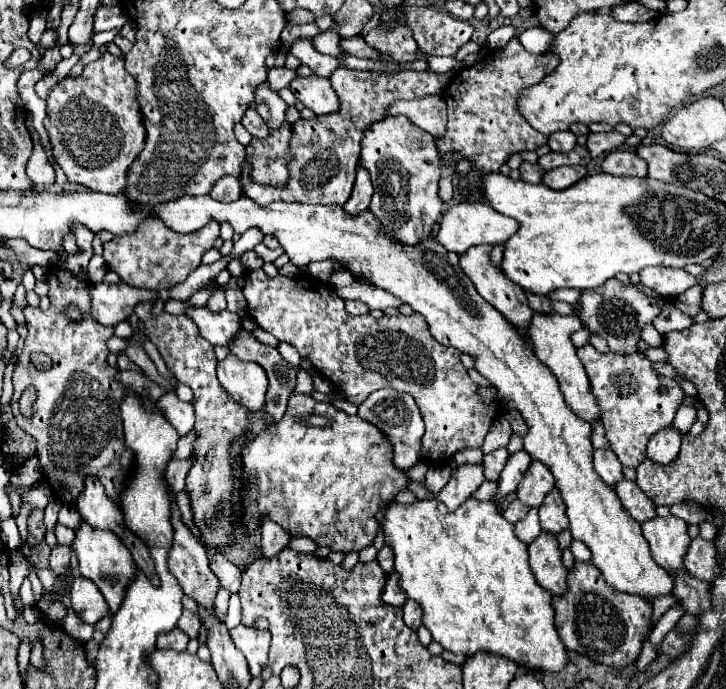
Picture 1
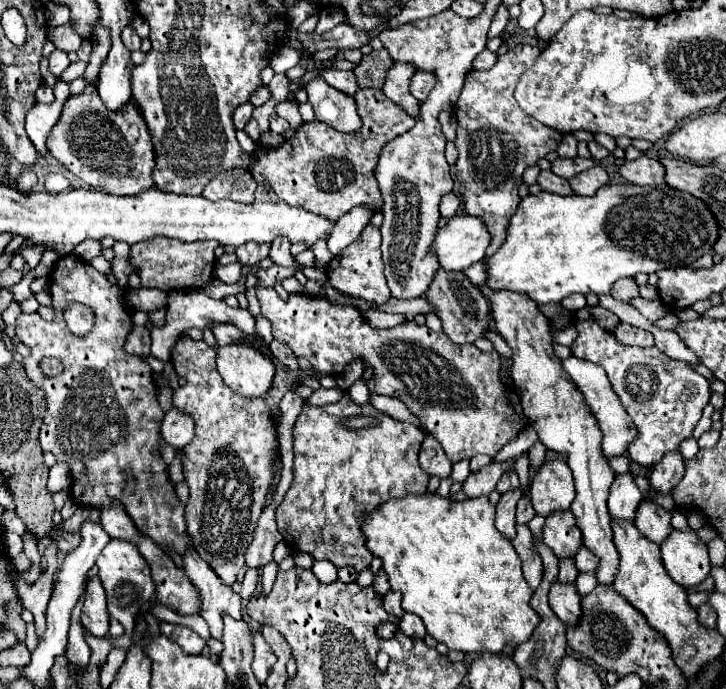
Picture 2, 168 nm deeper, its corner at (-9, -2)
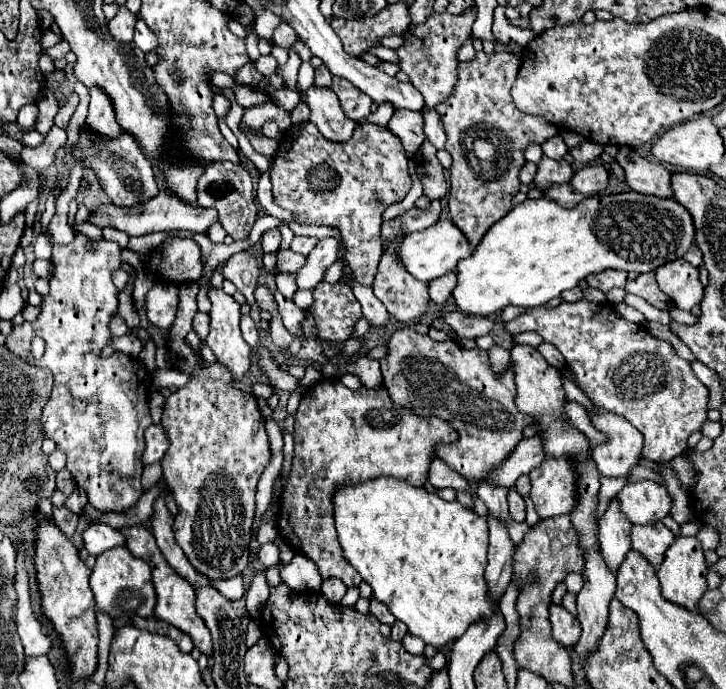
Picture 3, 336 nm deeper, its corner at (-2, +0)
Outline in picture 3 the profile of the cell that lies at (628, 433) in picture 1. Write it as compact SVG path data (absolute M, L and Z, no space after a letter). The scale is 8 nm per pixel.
M581 299L575 303L563 301L559 307L553 307L553 309L547 309L547 307L525 309L525 313L505 323L505 331L509 335L517 335L523 331L535 331L543 337L543 341L553 343L565 357L567 369L573 373L577 387L597 407L627 419L635 429L641 431L641 435L645 437L643 457L649 461L655 461L655 463L671 461L675 455L685 453L689 435L701 431L703 423L707 421L709 391L695 377L691 363L681 359L669 341L649 335L645 325L629 323L617 317L613 305L609 307L607 303L593 303L593 301Z

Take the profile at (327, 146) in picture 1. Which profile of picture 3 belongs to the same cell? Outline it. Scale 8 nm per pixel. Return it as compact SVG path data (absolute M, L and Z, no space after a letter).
M297 123L291 125L281 141L279 149L273 157L271 165L271 183L273 183L273 197L275 203L295 215L295 221L301 225L329 225L337 227L343 235L343 243L347 247L345 263L351 267L355 281L361 285L373 285L373 279L377 275L377 265L383 253L381 247L381 215L383 211L401 199L411 189L411 177L409 177L409 159L405 155L405 149L397 135L393 135L385 127L377 127L373 123L359 123L355 127L355 133L345 143L333 143L327 141L319 129L311 123Z

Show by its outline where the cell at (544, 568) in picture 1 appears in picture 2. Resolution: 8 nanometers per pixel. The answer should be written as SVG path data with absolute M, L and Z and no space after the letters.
M556 579L556 583L552 583L552 589L548 593L548 603L552 607L552 611L566 623L566 625L574 625L580 617L580 595L574 587L574 583L562 583Z

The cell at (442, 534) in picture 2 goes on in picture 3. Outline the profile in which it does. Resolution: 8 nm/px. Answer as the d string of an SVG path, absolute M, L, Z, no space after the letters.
M377 477L367 483L353 483L353 485L339 485L333 493L333 519L335 519L335 529L337 529L337 539L343 549L343 557L361 573L363 581L367 581L373 589L373 595L377 601L385 603L387 609L393 613L393 617L401 623L407 625L409 635L421 637L425 643L433 647L443 647L447 643L453 643L459 639L467 627L483 617L489 617L493 613L493 601L487 599L487 587L485 587L485 565L487 565L487 519L479 517L473 509L463 507L459 501L443 501L435 493L427 493L425 487L415 487L407 481L401 479L391 479L391 477Z

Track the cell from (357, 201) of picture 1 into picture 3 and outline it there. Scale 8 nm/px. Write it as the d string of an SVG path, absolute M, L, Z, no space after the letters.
M327 237L321 239L319 245L307 255L303 267L295 273L297 289L315 289L321 281L325 271L337 261L337 239Z

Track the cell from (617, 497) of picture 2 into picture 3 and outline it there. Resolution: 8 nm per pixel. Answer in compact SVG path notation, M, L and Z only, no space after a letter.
M617 499L609 503L609 509L599 521L599 543L601 543L601 553L605 557L605 563L613 573L621 567L625 561L627 553L631 551L631 525L619 511Z

